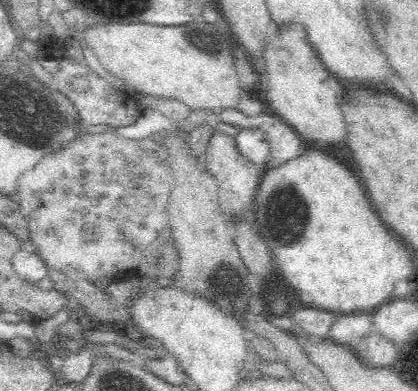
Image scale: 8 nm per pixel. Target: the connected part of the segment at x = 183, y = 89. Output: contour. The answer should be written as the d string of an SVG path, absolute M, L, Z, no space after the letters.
M98 24L96 28L86 28L86 34L81 34L85 40L86 46L90 48L90 52L95 54L98 58L98 64L116 80L122 82L122 88L127 92L140 92L148 94L149 96L166 96L166 98L174 98L183 104L186 104L191 111L204 110L212 113L218 112L222 109L236 108L239 104L239 100L243 97L241 89L239 88L238 74L233 65L233 60L226 54L220 54L220 52L206 52L206 50L200 50L196 46L192 46L190 42L184 40L184 28L178 26L178 28L168 28L168 26L152 26L152 24L128 24L128 26L122 26L122 24Z

